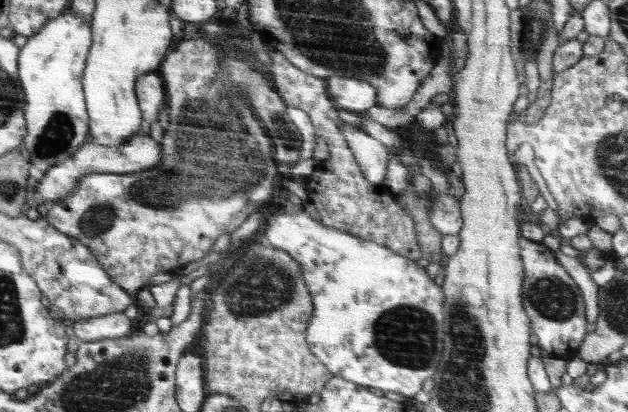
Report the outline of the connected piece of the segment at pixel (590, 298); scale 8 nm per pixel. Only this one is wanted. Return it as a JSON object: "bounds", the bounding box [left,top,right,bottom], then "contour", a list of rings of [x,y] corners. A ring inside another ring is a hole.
{"bounds":[554,245,600,322],"contour":[[[562,245],[554,251],[554,255],[558,263],[566,269],[568,275],[575,280],[576,285],[584,292],[584,303],[588,304],[588,322],[597,321],[600,314],[598,289],[599,286],[590,276],[591,270],[581,263],[577,258],[570,258],[562,252]]]}

